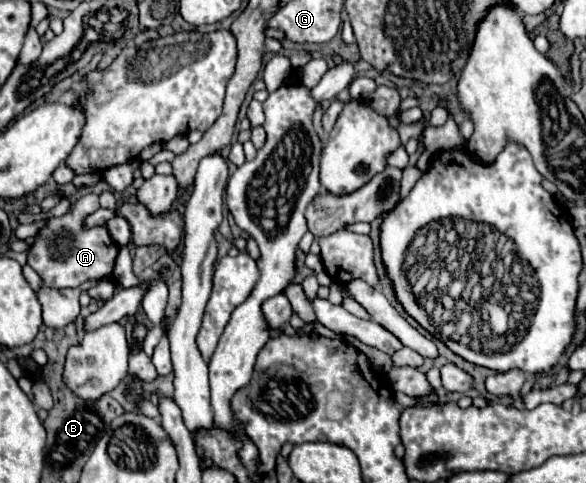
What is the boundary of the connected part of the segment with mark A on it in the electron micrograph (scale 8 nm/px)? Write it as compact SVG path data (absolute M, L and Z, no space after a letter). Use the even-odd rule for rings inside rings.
M86 193L84 197L76 199L62 217L48 217L46 225L36 233L36 239L28 249L28 265L42 277L46 287L78 287L88 279L102 279L112 275L118 245L112 241L104 225L90 229L84 227L84 219L96 209L100 209L98 195Z

